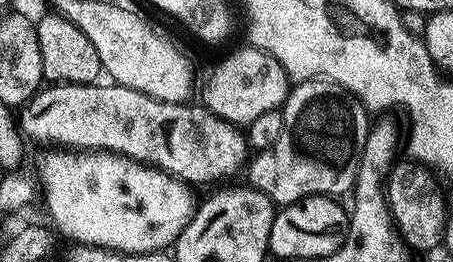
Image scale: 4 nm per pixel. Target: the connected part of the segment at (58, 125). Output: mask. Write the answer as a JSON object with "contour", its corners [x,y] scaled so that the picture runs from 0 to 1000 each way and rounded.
{"contour":[[[137,317],[130,324],[106,324],[79,351],[60,393],[51,397],[49,420],[40,439],[40,481],[64,534],[102,531],[115,553],[135,553],[146,569],[219,569],[223,576],[243,576],[254,592],[274,592],[280,607],[300,607],[307,622],[322,622],[329,637],[347,637],[353,653],[369,653],[375,668],[386,668],[391,683],[417,702],[430,698],[468,698],[475,683],[494,683],[486,691],[503,691],[519,653],[530,653],[550,618],[552,550],[543,527],[541,504],[532,496],[519,469],[503,469],[497,454],[481,450],[479,439],[466,439],[448,405],[435,401],[424,408],[415,393],[369,393],[366,385],[349,385],[340,370],[331,370],[322,355],[305,355],[305,340],[287,340],[263,324],[236,324],[238,332],[221,332],[223,324],[196,324],[192,317]]]}

